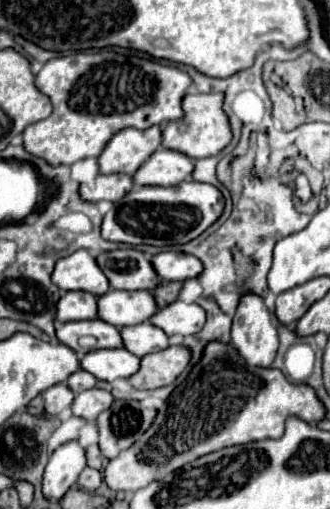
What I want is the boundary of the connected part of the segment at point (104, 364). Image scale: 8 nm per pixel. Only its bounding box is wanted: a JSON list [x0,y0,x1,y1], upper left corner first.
[81,349,139,381]

